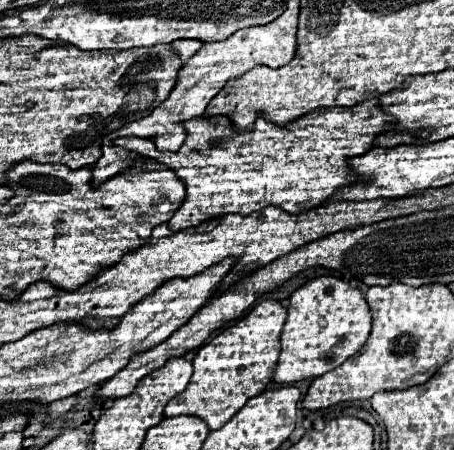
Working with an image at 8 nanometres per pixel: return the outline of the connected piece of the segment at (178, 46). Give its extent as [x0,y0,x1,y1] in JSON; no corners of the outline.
[171,41,203,65]

